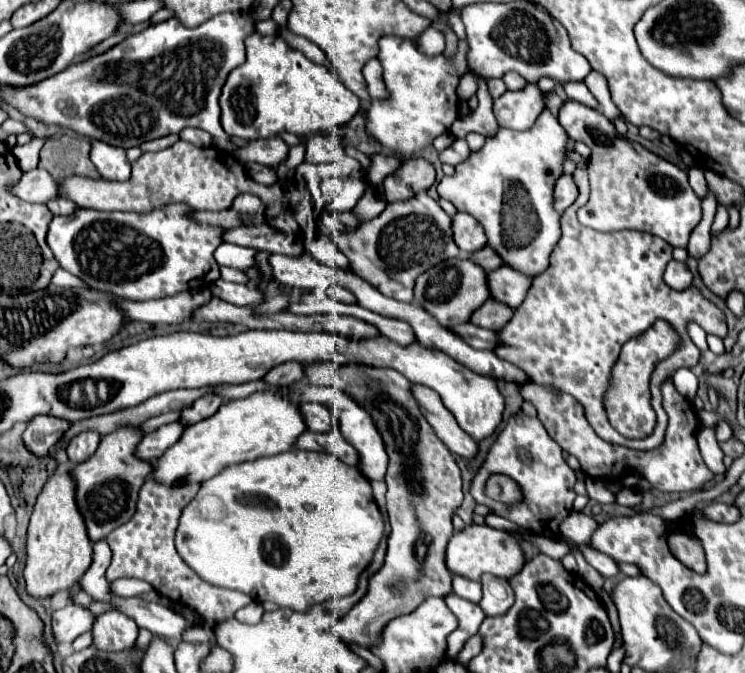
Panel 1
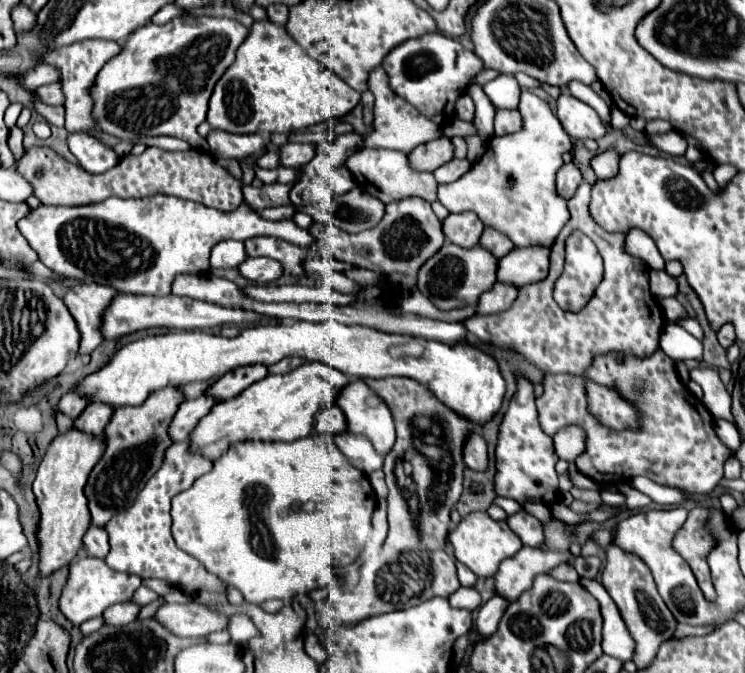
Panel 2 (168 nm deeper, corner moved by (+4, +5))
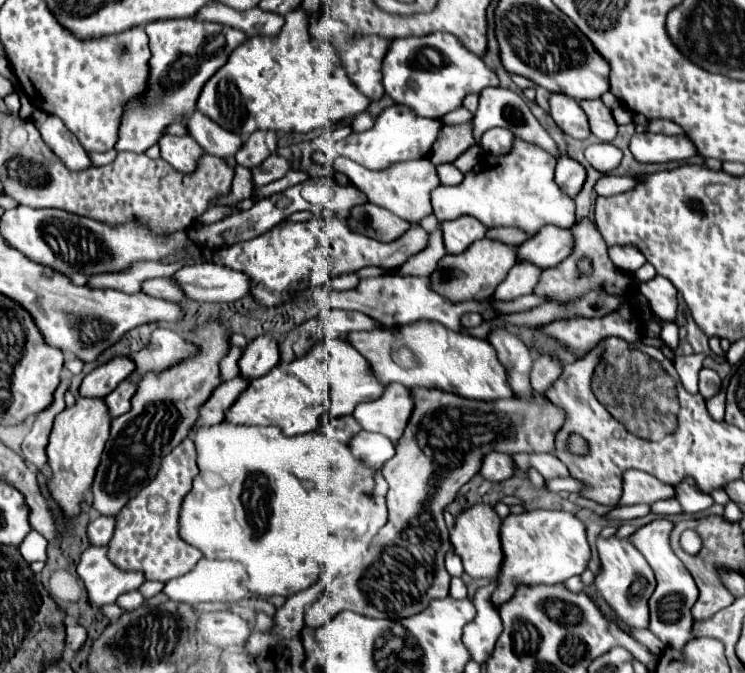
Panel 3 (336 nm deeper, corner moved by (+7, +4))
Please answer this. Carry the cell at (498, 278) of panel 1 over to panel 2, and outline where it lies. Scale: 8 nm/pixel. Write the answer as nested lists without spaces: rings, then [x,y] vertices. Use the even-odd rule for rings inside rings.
[[[549,246],[513,248],[509,256],[499,260],[497,278],[507,284],[517,284],[517,288],[539,282],[549,272],[549,254]]]

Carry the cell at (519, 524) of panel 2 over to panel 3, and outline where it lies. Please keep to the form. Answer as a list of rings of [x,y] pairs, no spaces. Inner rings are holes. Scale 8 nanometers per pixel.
[[[524,511],[520,515],[508,515],[502,521],[502,551],[504,563],[498,575],[498,589],[492,593],[490,601],[494,607],[506,603],[516,585],[554,585],[562,583],[572,575],[580,575],[586,569],[590,559],[590,547],[586,541],[584,523],[576,519],[576,515],[568,511]]]

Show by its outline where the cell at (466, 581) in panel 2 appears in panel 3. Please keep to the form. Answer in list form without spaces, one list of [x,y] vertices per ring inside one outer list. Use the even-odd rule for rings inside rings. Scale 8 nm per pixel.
[[[448,551],[448,553],[446,553],[446,571],[448,571],[452,577],[462,577],[462,573],[464,573],[462,561],[460,561],[460,557],[458,557],[454,551]]]

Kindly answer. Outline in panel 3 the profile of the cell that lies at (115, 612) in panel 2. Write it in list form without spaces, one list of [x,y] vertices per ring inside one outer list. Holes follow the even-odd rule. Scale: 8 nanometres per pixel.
[[[130,591],[130,593],[124,593],[122,597],[118,597],[116,605],[122,607],[124,611],[132,611],[132,609],[138,609],[142,605],[144,597],[138,593],[138,591]]]

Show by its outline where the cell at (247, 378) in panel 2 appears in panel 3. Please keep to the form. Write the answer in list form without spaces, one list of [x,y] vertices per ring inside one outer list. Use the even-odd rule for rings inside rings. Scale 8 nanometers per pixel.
[[[270,335],[256,337],[242,353],[238,367],[242,379],[256,379],[266,375],[278,363],[278,343]]]

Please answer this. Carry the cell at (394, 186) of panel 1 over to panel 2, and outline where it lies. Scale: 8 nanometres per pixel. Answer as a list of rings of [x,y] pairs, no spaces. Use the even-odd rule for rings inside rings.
[[[447,136],[421,144],[409,154],[411,166],[421,172],[433,172],[439,166],[447,164],[449,160],[453,160],[453,144],[451,144],[451,138]]]

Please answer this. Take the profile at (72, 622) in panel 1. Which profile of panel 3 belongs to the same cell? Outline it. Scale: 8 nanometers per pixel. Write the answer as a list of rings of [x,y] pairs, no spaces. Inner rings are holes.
[[[88,547],[80,555],[78,575],[84,581],[88,603],[98,609],[114,603],[118,595],[134,591],[144,583],[142,573],[128,573],[114,567],[106,557],[106,547]]]

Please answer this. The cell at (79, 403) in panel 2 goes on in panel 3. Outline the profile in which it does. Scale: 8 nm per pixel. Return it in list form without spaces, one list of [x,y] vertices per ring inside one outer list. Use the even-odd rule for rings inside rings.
[[[116,357],[84,377],[78,389],[78,397],[104,399],[106,393],[112,393],[114,387],[118,387],[118,383],[124,381],[132,371],[134,363],[128,357]]]

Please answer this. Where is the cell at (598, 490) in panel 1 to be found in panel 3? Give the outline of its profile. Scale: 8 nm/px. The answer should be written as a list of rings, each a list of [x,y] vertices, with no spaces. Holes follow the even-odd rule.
[[[626,471],[624,491],[618,505],[636,505],[636,503],[654,503],[658,499],[672,499],[674,487],[658,481],[656,477],[644,471]]]

